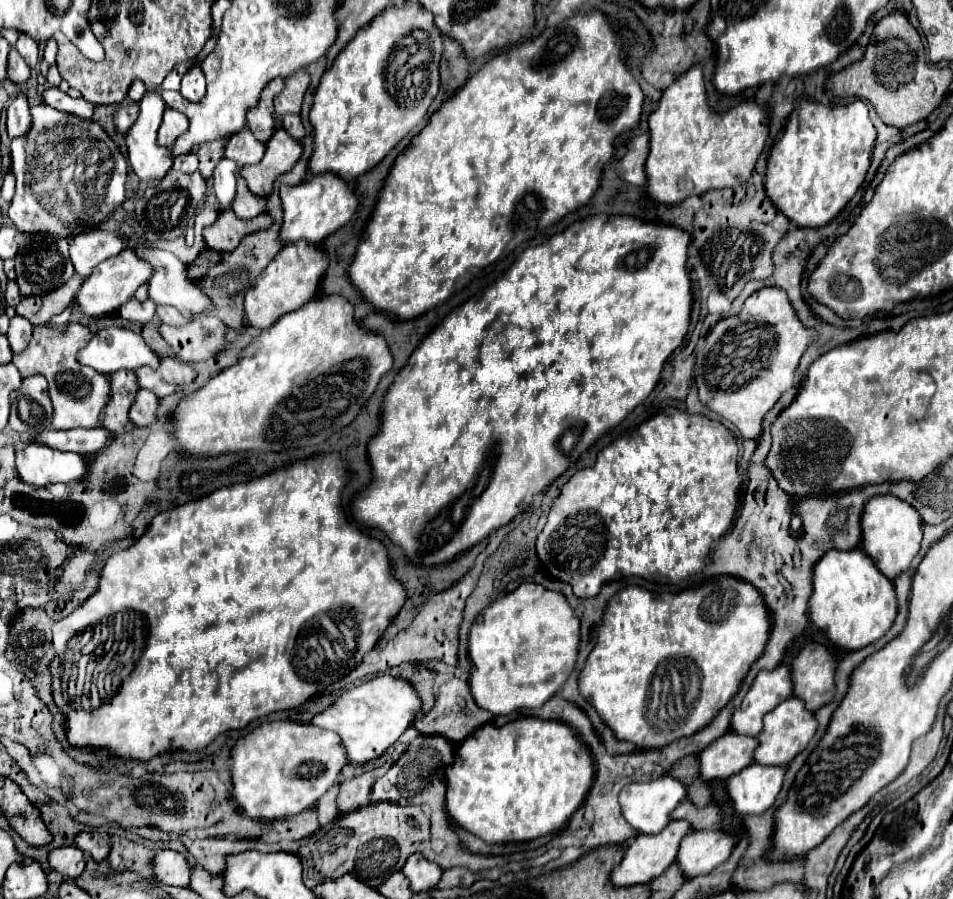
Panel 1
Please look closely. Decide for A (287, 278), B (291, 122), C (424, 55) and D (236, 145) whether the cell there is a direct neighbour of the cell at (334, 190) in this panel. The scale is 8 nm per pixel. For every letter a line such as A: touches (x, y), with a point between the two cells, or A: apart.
A: touches (300, 240)
B: apart
C: touches (336, 175)
D: apart

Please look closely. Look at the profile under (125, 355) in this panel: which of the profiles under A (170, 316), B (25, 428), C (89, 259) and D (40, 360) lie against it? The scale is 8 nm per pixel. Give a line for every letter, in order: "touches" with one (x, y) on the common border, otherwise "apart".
A: apart
B: apart
C: apart
D: touches (88, 365)

